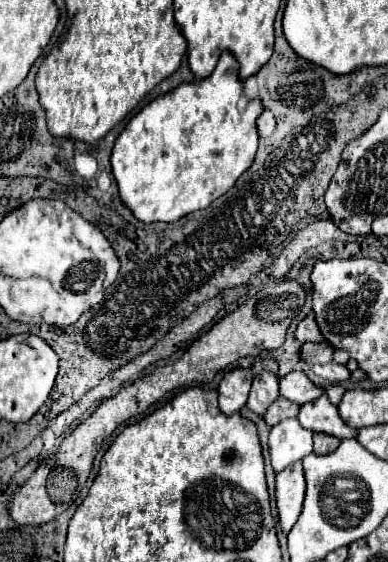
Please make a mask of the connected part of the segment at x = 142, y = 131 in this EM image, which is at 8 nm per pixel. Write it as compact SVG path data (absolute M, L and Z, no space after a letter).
M231 52L221 54L217 68L209 78L179 84L175 90L151 100L129 120L111 154L113 176L117 180L123 204L129 206L135 218L141 222L175 222L181 216L207 208L251 166L259 142L257 118L263 110L265 106L261 98L247 100L243 96L239 62Z

